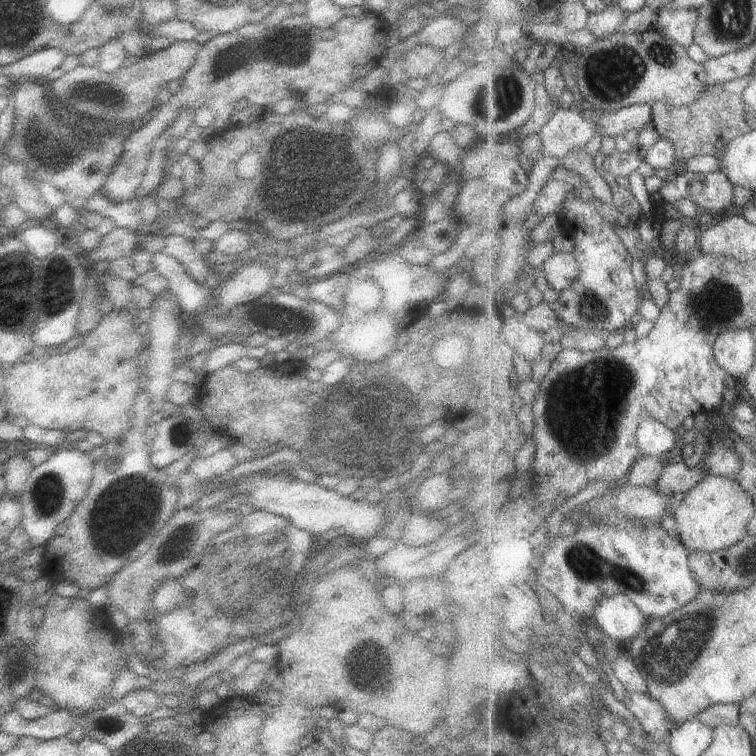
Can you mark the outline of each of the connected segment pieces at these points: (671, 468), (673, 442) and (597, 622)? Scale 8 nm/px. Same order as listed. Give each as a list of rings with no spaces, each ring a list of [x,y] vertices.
[[[681,461],[677,464],[667,465],[665,472],[661,474],[661,478],[653,484],[652,488],[669,496],[675,493],[685,495],[709,475],[711,472],[707,468],[706,461],[701,461],[693,467],[687,466],[684,461]]]
[[[657,420],[645,422],[641,424],[641,428],[637,428],[636,433],[635,444],[640,456],[657,457],[671,452],[676,447],[679,433],[673,432]]]
[[[625,594],[609,596],[590,620],[607,638],[628,644],[644,632],[645,614]]]

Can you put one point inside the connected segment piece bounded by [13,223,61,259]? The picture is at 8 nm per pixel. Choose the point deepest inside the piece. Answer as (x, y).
(39, 241)

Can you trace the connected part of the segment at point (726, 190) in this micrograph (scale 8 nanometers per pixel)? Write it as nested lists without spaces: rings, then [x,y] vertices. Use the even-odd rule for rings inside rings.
[[[719,169],[712,173],[697,174],[685,170],[680,175],[670,177],[659,194],[669,205],[680,198],[688,198],[702,211],[711,214],[725,214],[733,204],[734,184]]]

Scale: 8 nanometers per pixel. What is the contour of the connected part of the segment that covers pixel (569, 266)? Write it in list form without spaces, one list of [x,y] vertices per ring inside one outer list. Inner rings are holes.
[[[559,252],[553,253],[551,258],[544,262],[541,270],[544,272],[547,285],[560,292],[575,282],[580,273],[580,264],[573,252]]]

